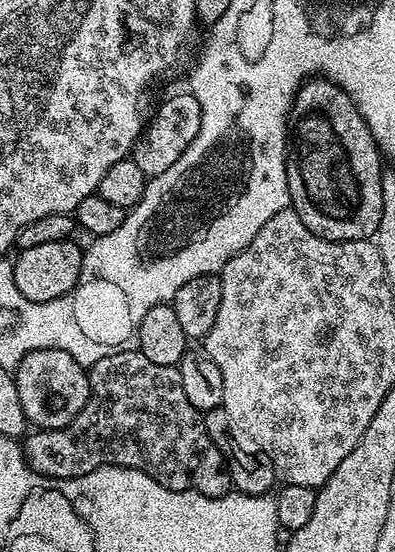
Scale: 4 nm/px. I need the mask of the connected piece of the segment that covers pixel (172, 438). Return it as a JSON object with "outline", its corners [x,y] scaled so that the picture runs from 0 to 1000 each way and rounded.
{"outline":[[[309,632],[273,643],[251,652],[223,667],[225,683],[225,725],[210,734],[210,741],[195,750],[167,774],[152,774],[137,781],[116,781],[111,777],[86,779],[81,784],[66,786],[58,795],[58,815],[63,821],[63,841],[73,844],[89,857],[116,861],[132,868],[187,868],[190,864],[210,864],[225,861],[241,850],[253,846],[329,846],[344,853],[359,853],[382,862],[403,879],[413,879],[435,889],[499,889],[509,897],[524,900],[565,900],[582,895],[585,877],[580,873],[580,850],[570,842],[570,826],[559,822],[559,815],[534,799],[534,792],[519,775],[519,761],[511,746],[494,741],[494,734],[484,734],[484,726],[473,726],[473,712],[463,712],[463,683],[448,665],[425,665],[423,661],[392,661],[392,654],[380,654],[372,647],[362,647],[362,639],[352,632]]]}

